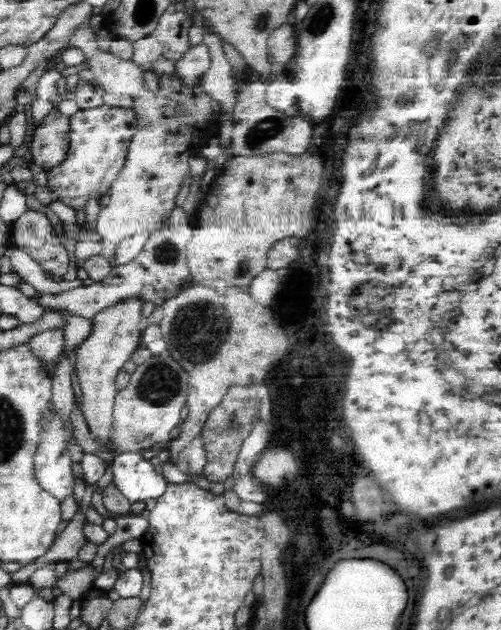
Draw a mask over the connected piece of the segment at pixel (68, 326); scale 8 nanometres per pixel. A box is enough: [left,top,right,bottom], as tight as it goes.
[45,307,94,376]

